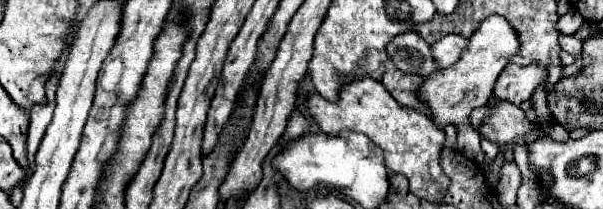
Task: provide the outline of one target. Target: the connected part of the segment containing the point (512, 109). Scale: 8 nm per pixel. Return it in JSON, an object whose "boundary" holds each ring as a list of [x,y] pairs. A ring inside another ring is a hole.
{"boundary":[[[491,97],[489,101],[491,113],[481,123],[481,137],[495,141],[497,145],[505,147],[505,161],[513,161],[513,147],[517,137],[525,137],[533,123],[525,119],[525,113],[521,107],[511,105],[509,101],[501,101],[497,97]]]}

